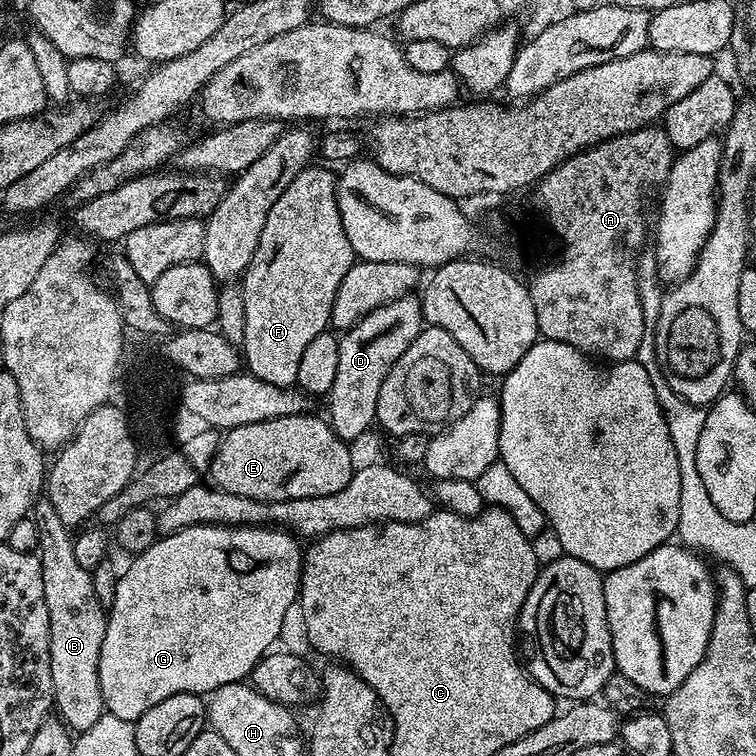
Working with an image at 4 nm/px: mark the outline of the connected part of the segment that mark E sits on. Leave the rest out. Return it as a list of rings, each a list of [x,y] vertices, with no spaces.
[[[313,414],[270,418],[266,422],[250,422],[250,426],[227,429],[221,435],[220,445],[212,455],[210,480],[222,492],[242,494],[251,500],[293,500],[334,494],[350,482],[354,471],[349,441],[338,438],[327,419]]]

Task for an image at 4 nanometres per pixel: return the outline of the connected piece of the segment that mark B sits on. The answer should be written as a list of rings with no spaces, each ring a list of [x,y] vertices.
[[[40,498],[33,503],[30,519],[38,530],[38,555],[42,566],[42,582],[50,630],[50,678],[54,708],[59,719],[63,720],[73,733],[79,734],[90,729],[90,726],[106,713],[100,685],[100,651],[102,638],[106,638],[108,613],[100,604],[97,594],[94,594],[91,571],[83,569],[74,556],[73,533],[68,533],[71,532],[69,525],[64,524],[62,518],[58,518],[58,510],[54,510],[48,499]]]

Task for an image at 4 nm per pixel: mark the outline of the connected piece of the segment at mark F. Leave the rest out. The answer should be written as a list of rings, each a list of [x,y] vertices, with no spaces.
[[[309,166],[302,169],[286,190],[282,191],[281,197],[266,215],[261,240],[242,275],[246,302],[242,360],[251,375],[262,378],[262,382],[270,382],[270,386],[291,388],[296,384],[302,353],[313,338],[318,338],[318,334],[329,327],[338,286],[342,278],[346,278],[346,270],[350,270],[358,260],[346,238],[346,230],[342,230],[342,214],[338,214],[338,176],[335,171],[331,172],[331,167],[328,168]]]

